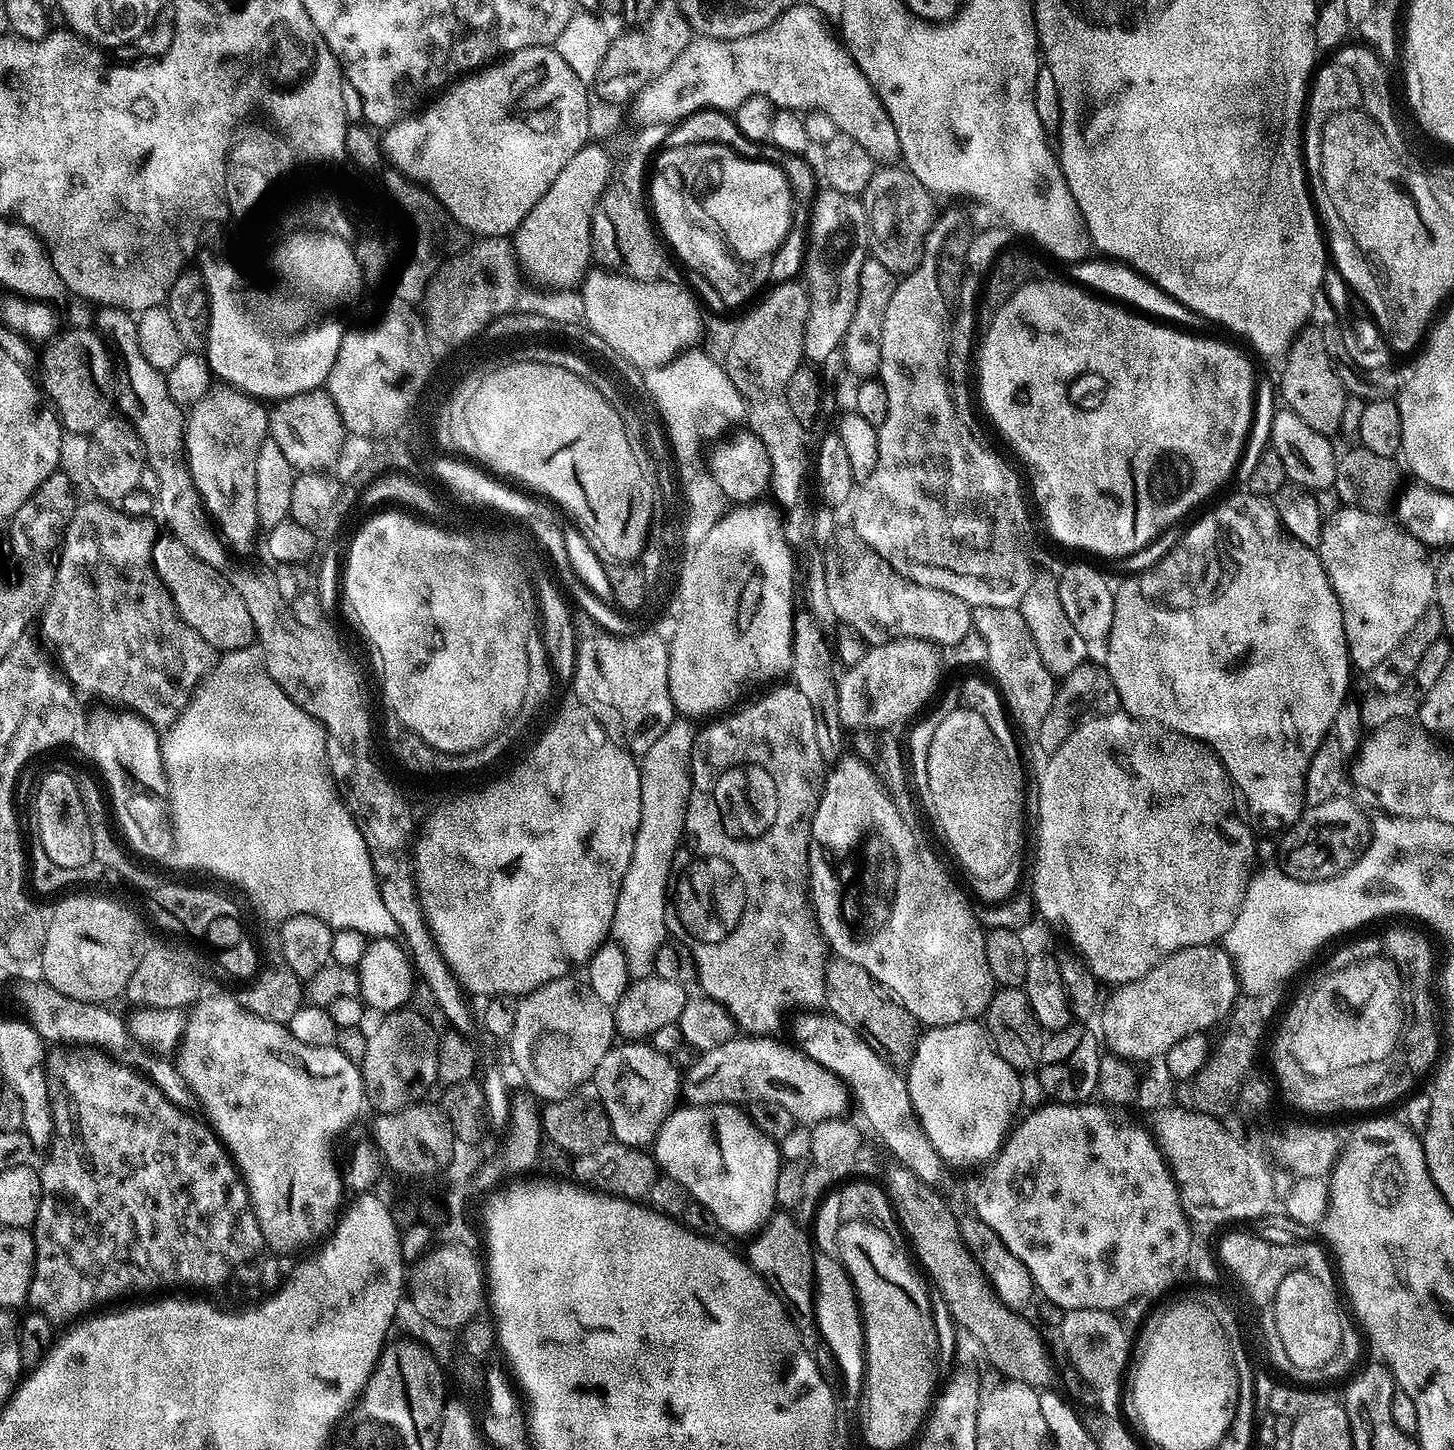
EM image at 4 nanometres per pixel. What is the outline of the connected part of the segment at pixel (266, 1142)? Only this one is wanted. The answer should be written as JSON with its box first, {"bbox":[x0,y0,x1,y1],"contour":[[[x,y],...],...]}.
{"bbox":[178,996,366,1252],"contour":[[[208,996],[204,1001],[201,999],[195,1005],[196,1013],[190,1016],[186,1022],[185,1042],[178,1052],[178,1067],[189,1088],[197,1101],[201,1100],[204,1108],[208,1111],[207,1119],[211,1127],[219,1134],[223,1143],[230,1149],[242,1179],[248,1186],[248,1197],[252,1199],[252,1209],[258,1218],[258,1226],[264,1235],[264,1243],[276,1252],[296,1252],[307,1244],[315,1245],[323,1241],[336,1226],[336,1221],[342,1211],[340,1199],[346,1195],[346,1187],[341,1179],[341,1169],[336,1168],[332,1161],[330,1142],[338,1132],[344,1132],[360,1116],[360,1111],[365,1110],[366,1101],[363,1088],[363,1076],[360,1073],[360,1065],[350,1062],[346,1054],[339,1052],[337,1048],[319,1048],[318,1046],[306,1046],[306,1042],[298,1042],[290,1030],[278,1022],[266,1022],[266,1018],[258,1018],[250,1014],[240,1004],[239,999],[233,996]]]}

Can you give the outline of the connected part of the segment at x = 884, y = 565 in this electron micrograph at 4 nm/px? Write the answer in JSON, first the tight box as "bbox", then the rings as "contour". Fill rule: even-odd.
{"bbox":[824,526,973,646],"contour":[[[851,526],[840,528],[832,536],[832,545],[824,548],[826,566],[826,591],[830,598],[830,607],[834,609],[837,621],[846,626],[854,626],[858,634],[869,646],[894,642],[902,638],[926,640],[933,646],[945,646],[962,641],[966,634],[973,631],[971,604],[962,602],[946,590],[934,590],[922,586],[902,574],[898,574],[895,563],[885,553],[874,550]]]}

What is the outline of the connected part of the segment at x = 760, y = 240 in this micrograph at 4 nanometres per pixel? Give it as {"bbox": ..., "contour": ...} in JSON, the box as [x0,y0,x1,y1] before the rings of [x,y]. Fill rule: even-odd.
{"bbox":[708,160,794,256],"contour":[[[747,160],[744,164],[728,164],[724,184],[716,188],[716,196],[708,200],[708,212],[722,233],[727,233],[741,256],[763,255],[778,251],[786,234],[794,227],[794,197],[784,171],[766,161]]]}

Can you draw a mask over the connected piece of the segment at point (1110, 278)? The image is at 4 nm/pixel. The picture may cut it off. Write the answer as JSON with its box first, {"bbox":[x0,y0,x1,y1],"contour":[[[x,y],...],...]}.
{"bbox":[1071,258,1202,330],"contour":[[[1089,258],[1073,263],[1071,279],[1077,285],[1091,290],[1104,298],[1111,298],[1124,306],[1131,306],[1152,318],[1159,318],[1164,322],[1171,322],[1176,326],[1183,326],[1188,330],[1196,330],[1202,324],[1202,317],[1191,312],[1184,304],[1179,304],[1173,296],[1168,296],[1152,280],[1147,280],[1141,272],[1135,272],[1129,264],[1121,264],[1119,260],[1111,258]]]}

